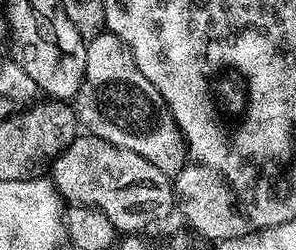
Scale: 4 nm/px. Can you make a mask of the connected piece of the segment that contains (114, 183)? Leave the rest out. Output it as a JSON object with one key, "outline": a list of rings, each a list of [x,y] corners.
{"outline":[[[78,134],[68,146],[57,156],[51,165],[51,179],[57,187],[62,201],[70,205],[81,205],[83,207],[95,208],[106,215],[117,230],[125,234],[137,234],[142,230],[144,224],[153,220],[153,215],[160,208],[170,207],[173,198],[173,185],[170,177],[160,172],[147,158],[139,158],[131,150],[123,150],[111,142],[92,134]]]}

